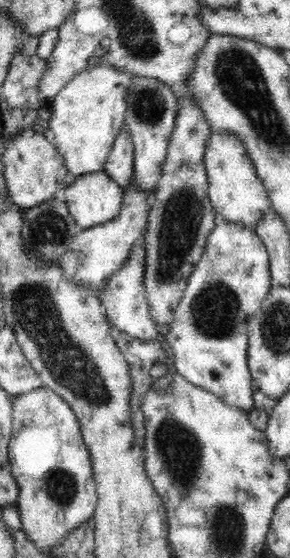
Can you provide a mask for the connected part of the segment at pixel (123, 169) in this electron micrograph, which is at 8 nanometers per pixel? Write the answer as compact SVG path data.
M124 129L114 140L114 146L104 164L108 176L125 188L132 182L134 176L134 143L129 132Z

